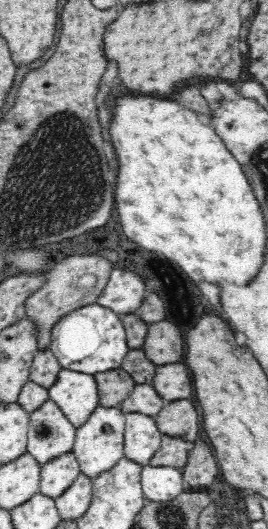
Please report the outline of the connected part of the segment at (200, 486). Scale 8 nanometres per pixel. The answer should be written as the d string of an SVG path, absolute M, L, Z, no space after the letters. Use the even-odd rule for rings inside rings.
M202 437L193 443L187 464L181 471L185 485L191 491L205 492L215 482L219 467L212 449Z

